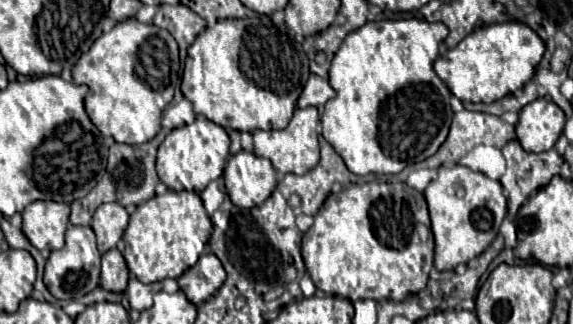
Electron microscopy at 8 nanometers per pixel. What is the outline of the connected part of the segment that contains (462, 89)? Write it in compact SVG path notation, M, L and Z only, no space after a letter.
M495 22L473 30L453 50L447 50L433 64L437 76L461 102L491 104L521 90L533 76L545 54L545 40L523 22Z

